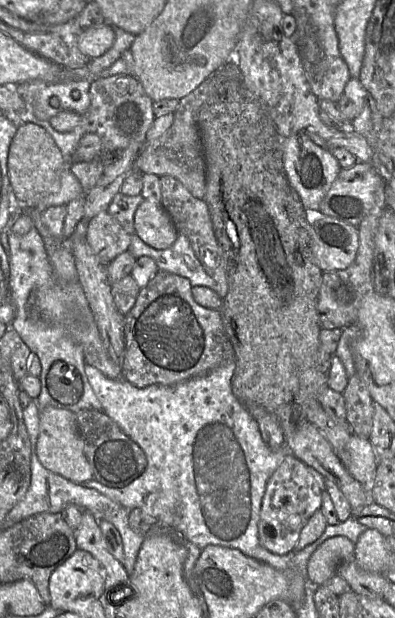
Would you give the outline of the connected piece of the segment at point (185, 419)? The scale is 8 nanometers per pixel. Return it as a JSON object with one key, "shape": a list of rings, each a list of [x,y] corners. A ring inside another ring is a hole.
{"shape":[[[233,361],[207,375],[176,385],[138,388],[124,378],[108,378],[95,367],[86,365],[85,374],[103,411],[143,450],[147,465],[138,478],[123,488],[111,488],[95,479],[79,485],[97,490],[129,511],[142,506],[153,507],[157,525],[178,533],[201,550],[208,545],[238,549],[279,571],[300,572],[307,578],[308,560],[320,544],[333,536],[345,536],[355,544],[367,527],[353,516],[336,525],[327,524],[316,541],[285,555],[272,553],[261,544],[258,523],[266,486],[276,468],[291,453],[285,446],[272,449],[262,439],[258,422],[232,392],[231,379],[235,368]]]}

